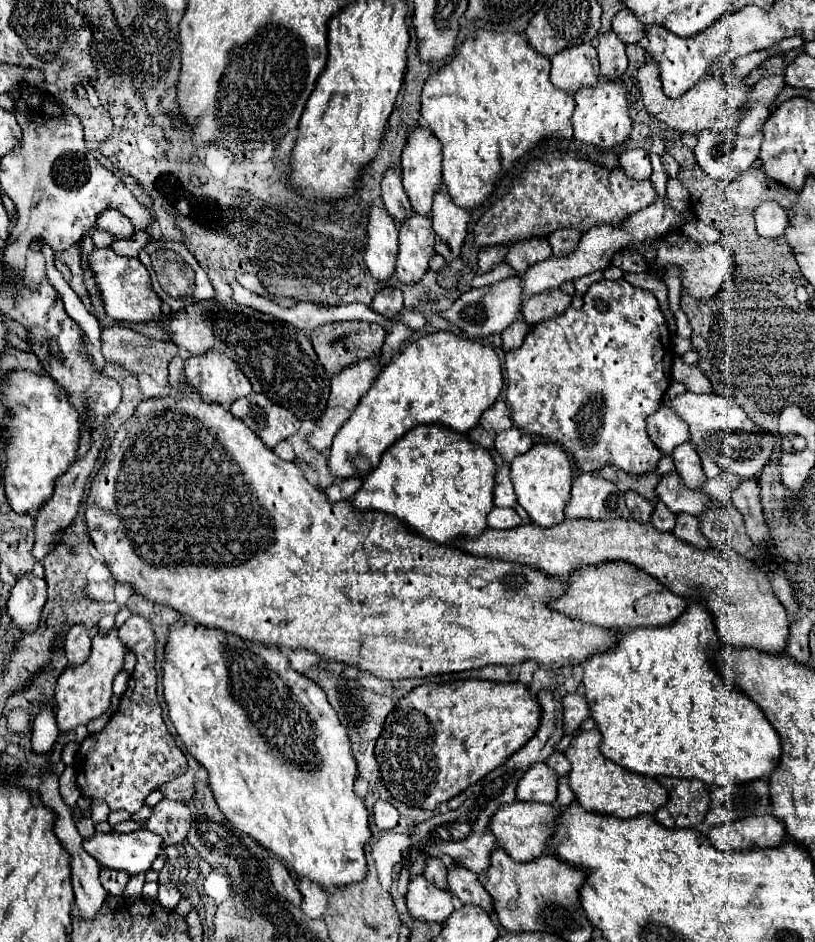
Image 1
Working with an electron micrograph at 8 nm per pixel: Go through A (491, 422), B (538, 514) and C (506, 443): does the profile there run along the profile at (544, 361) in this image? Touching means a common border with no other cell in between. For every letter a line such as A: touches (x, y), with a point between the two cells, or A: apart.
A: touches (511, 412)
B: touches (562, 448)
C: touches (522, 430)

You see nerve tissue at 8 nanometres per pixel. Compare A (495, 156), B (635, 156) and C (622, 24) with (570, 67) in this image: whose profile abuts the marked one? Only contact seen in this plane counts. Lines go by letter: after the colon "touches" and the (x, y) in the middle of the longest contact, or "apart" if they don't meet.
A: touches (553, 82)
B: apart
C: apart

